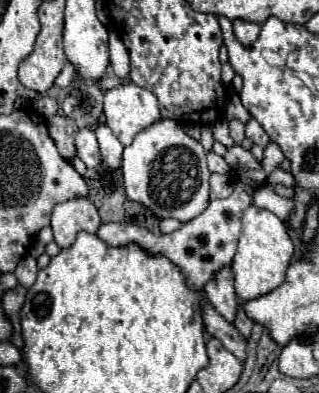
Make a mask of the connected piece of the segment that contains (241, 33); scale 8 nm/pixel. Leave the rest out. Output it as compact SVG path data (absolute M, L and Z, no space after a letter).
M236 19L234 21L234 35L236 35L236 39L244 47L250 47L258 39L258 35L260 35L260 25L248 23L248 21L242 21L242 19Z

